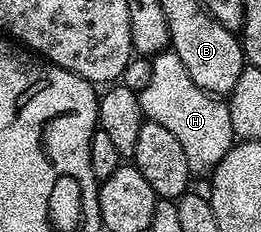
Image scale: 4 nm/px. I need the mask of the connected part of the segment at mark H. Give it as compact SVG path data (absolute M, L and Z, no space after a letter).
M172 49L156 54L151 61L153 74L148 87L140 90L144 118L168 128L184 148L192 176L206 176L235 143L235 132L228 104L200 88L189 76L185 65Z

